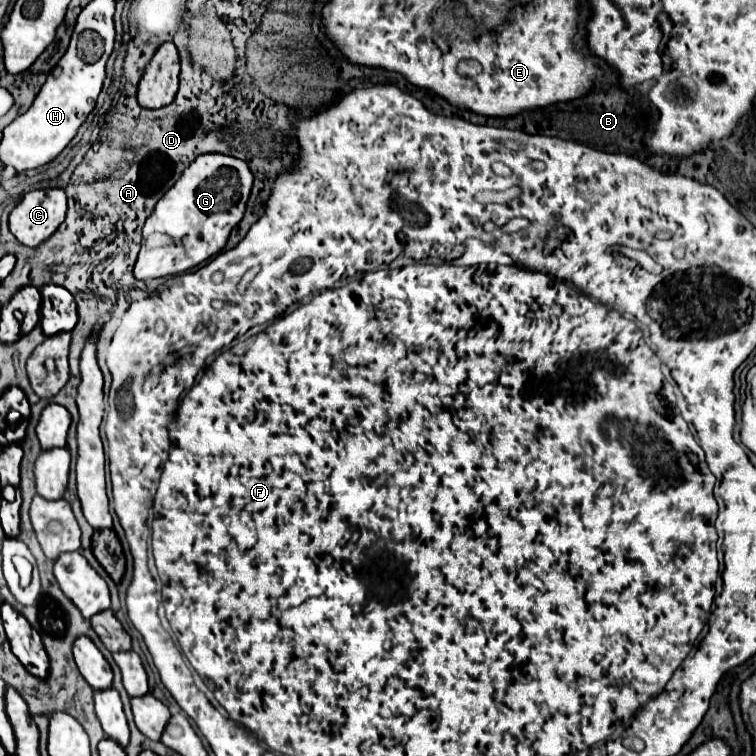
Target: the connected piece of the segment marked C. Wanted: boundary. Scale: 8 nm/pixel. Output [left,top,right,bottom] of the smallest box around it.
[10,187,66,247]

